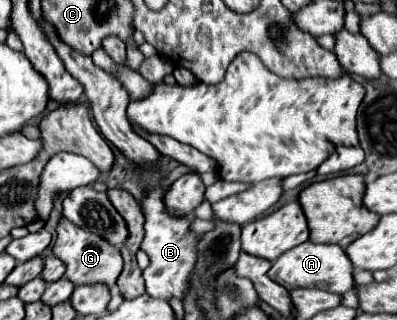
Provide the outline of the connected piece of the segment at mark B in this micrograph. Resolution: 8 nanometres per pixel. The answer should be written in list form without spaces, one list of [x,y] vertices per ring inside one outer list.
[[[152,188],[148,196],[140,202],[146,218],[146,238],[142,242],[142,250],[148,252],[150,256],[150,266],[144,270],[144,280],[146,280],[146,292],[154,298],[164,298],[170,300],[172,296],[182,298],[184,296],[184,286],[188,284],[188,270],[192,270],[196,262],[196,240],[198,234],[188,234],[188,218],[172,218],[164,210],[162,202],[162,190]]]

